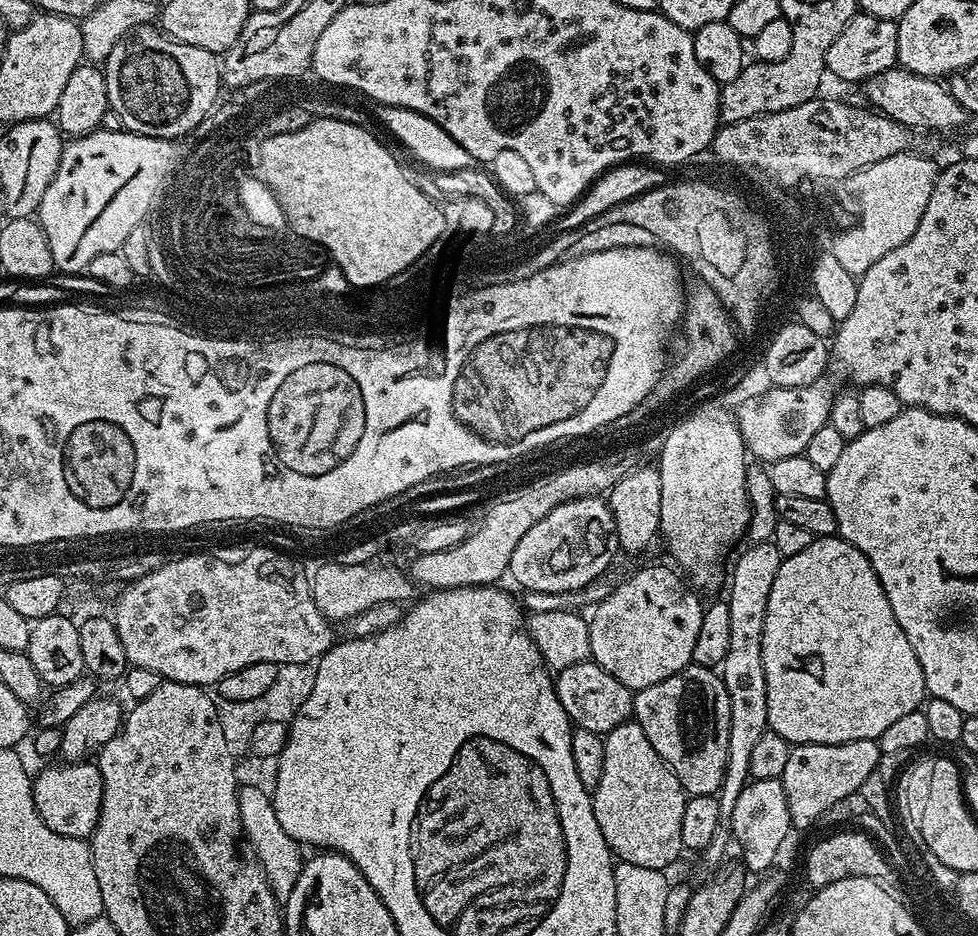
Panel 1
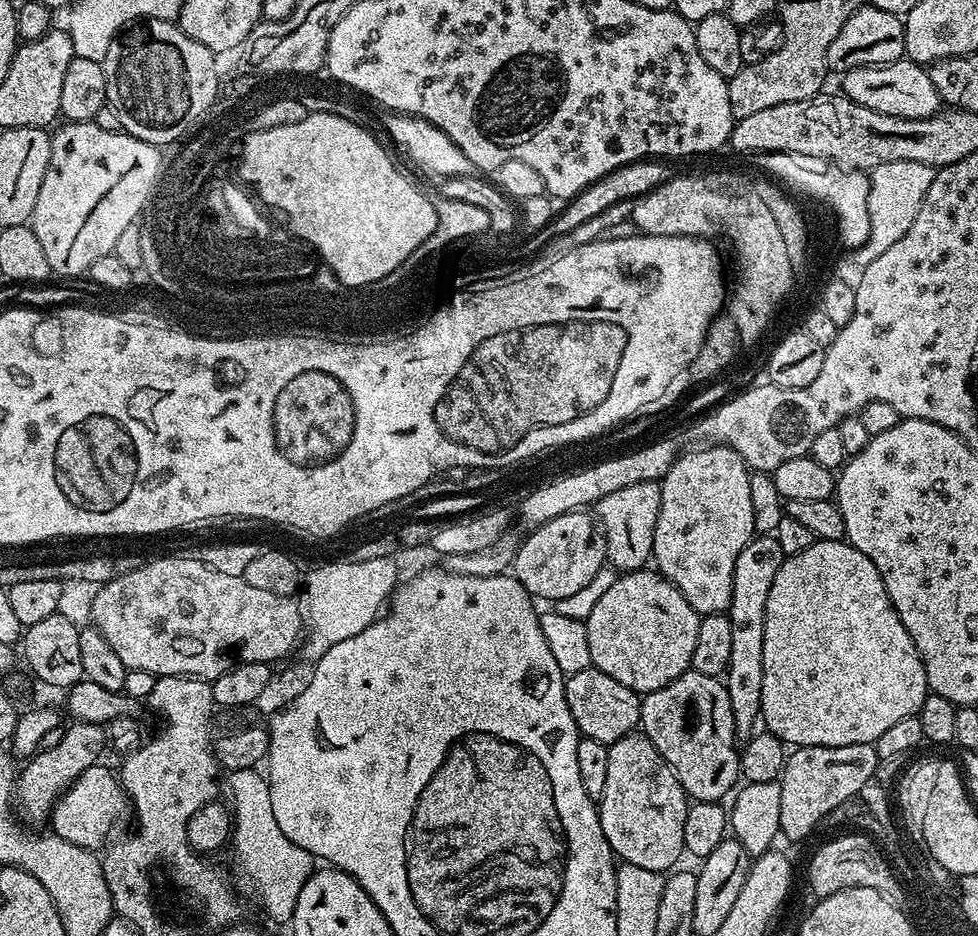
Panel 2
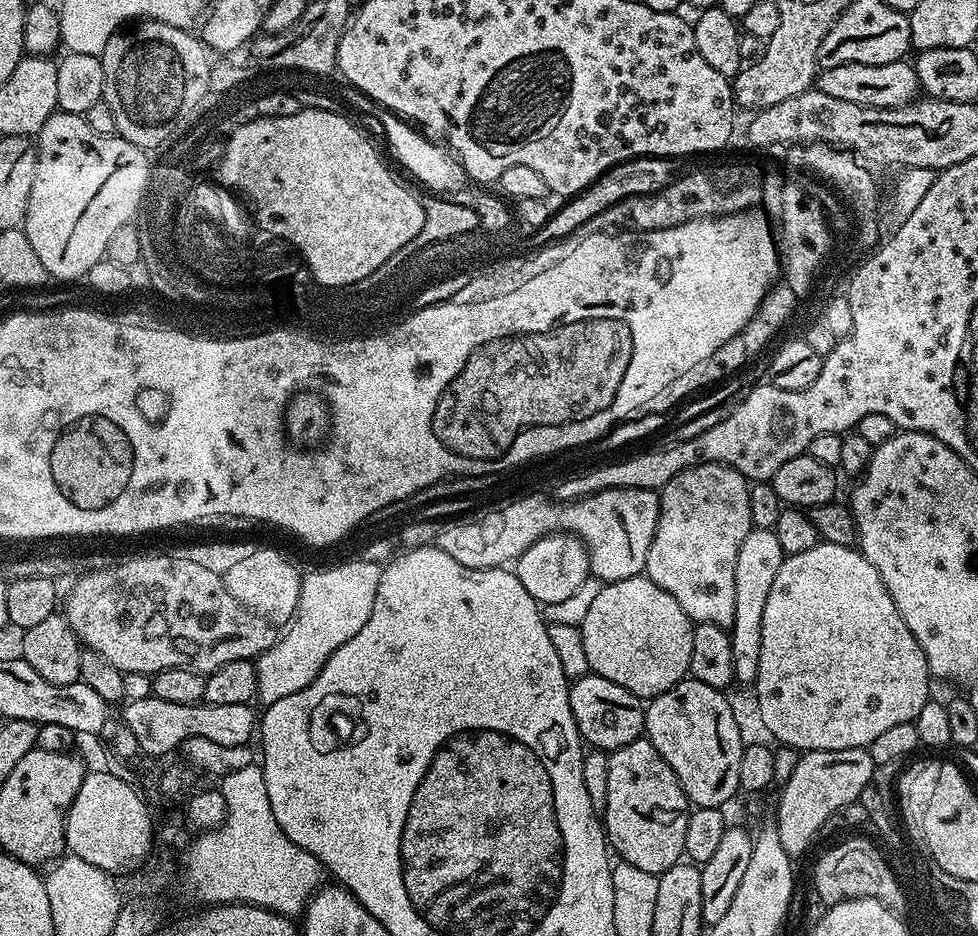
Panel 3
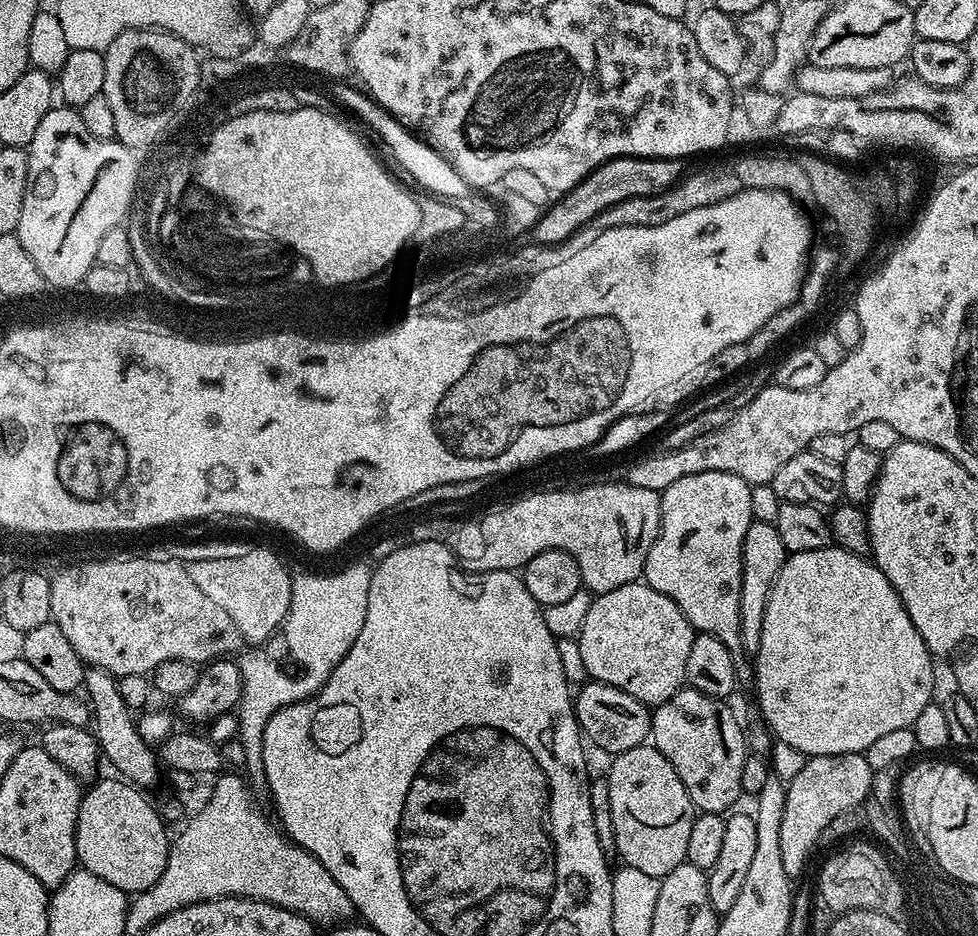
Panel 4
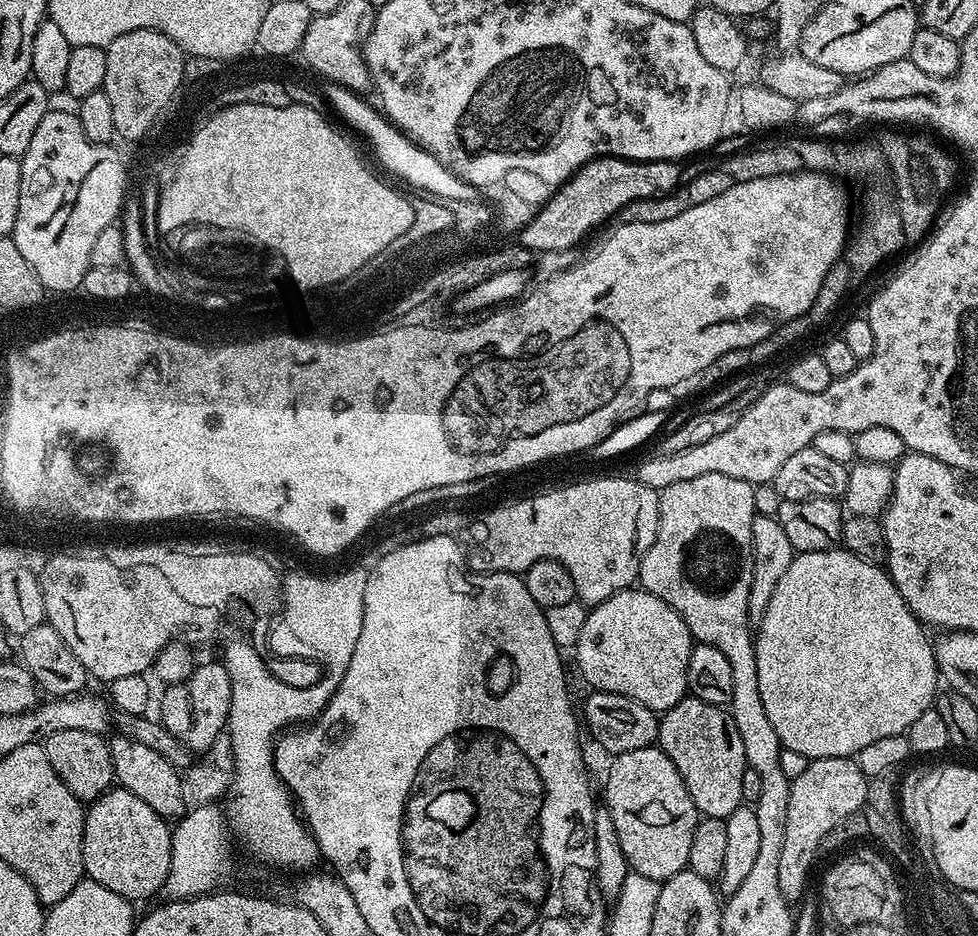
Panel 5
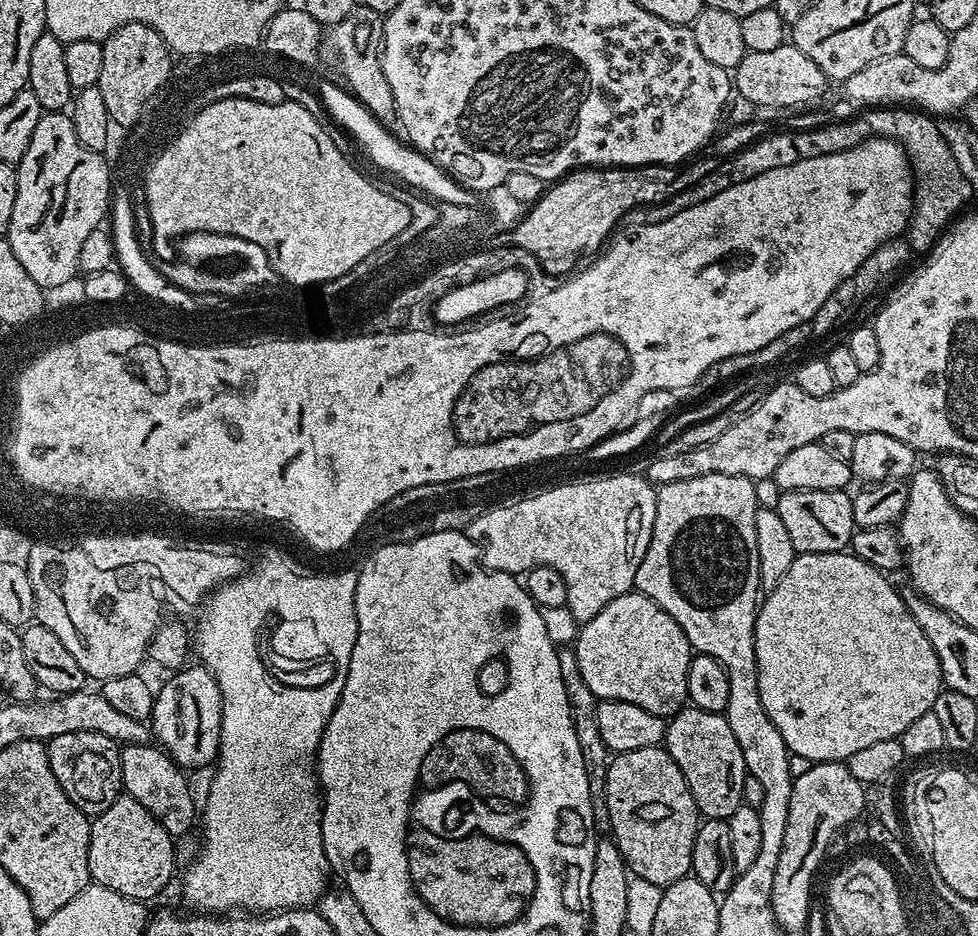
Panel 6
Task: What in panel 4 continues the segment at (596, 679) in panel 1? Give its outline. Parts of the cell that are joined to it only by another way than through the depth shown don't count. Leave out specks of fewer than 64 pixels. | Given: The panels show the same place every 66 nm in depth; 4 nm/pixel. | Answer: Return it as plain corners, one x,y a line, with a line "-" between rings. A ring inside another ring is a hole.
595,682
581,683
578,691
574,696
576,721
580,723
581,733
589,741
592,739
602,751
615,754
634,750
634,746
645,743
651,737
652,712
649,705
638,702
638,698
630,698
630,694
614,686

